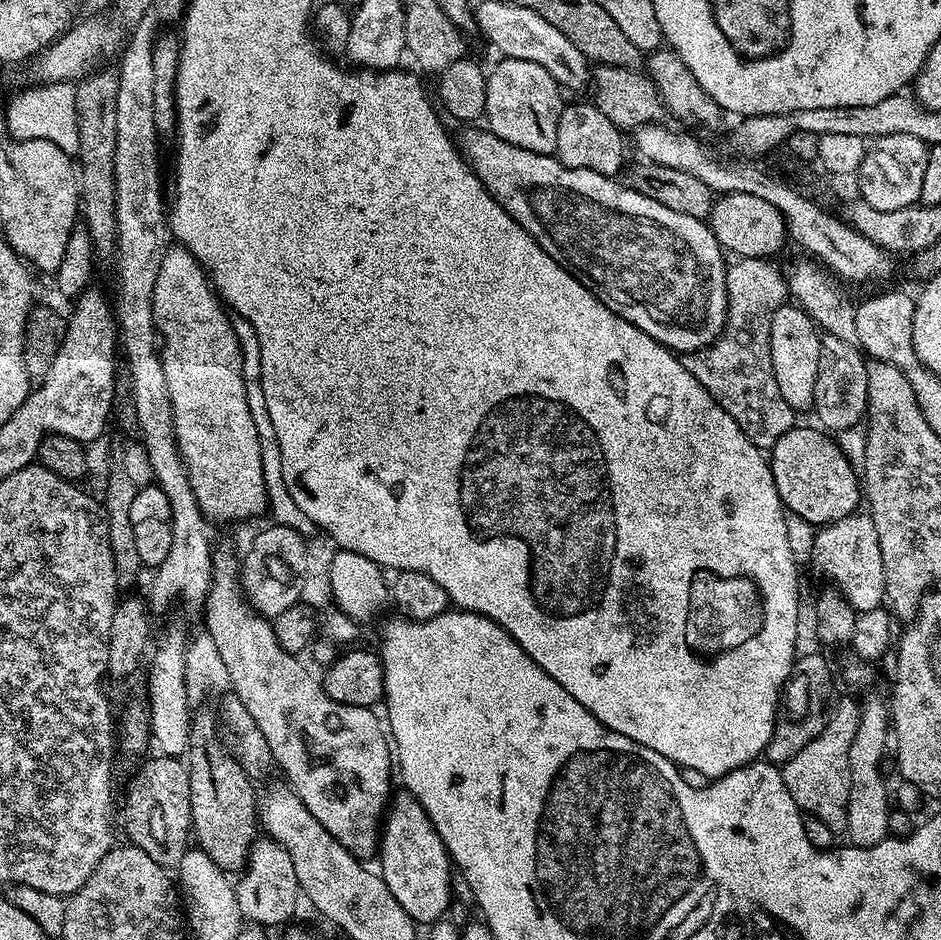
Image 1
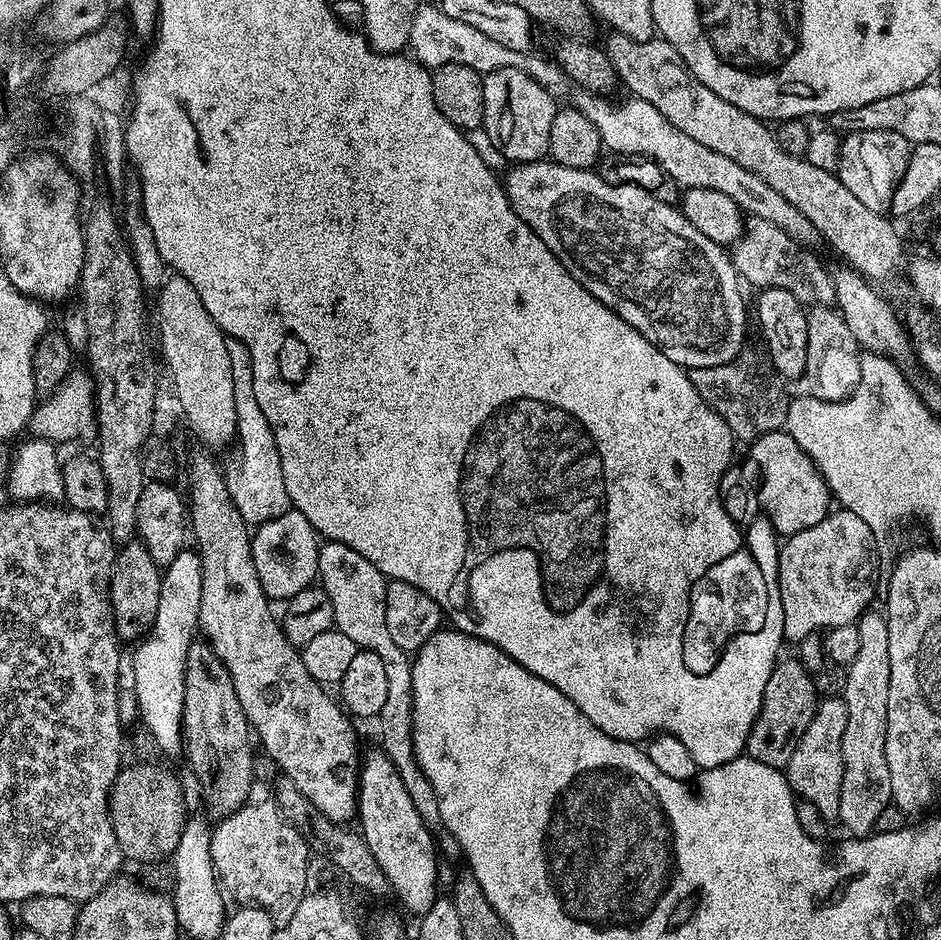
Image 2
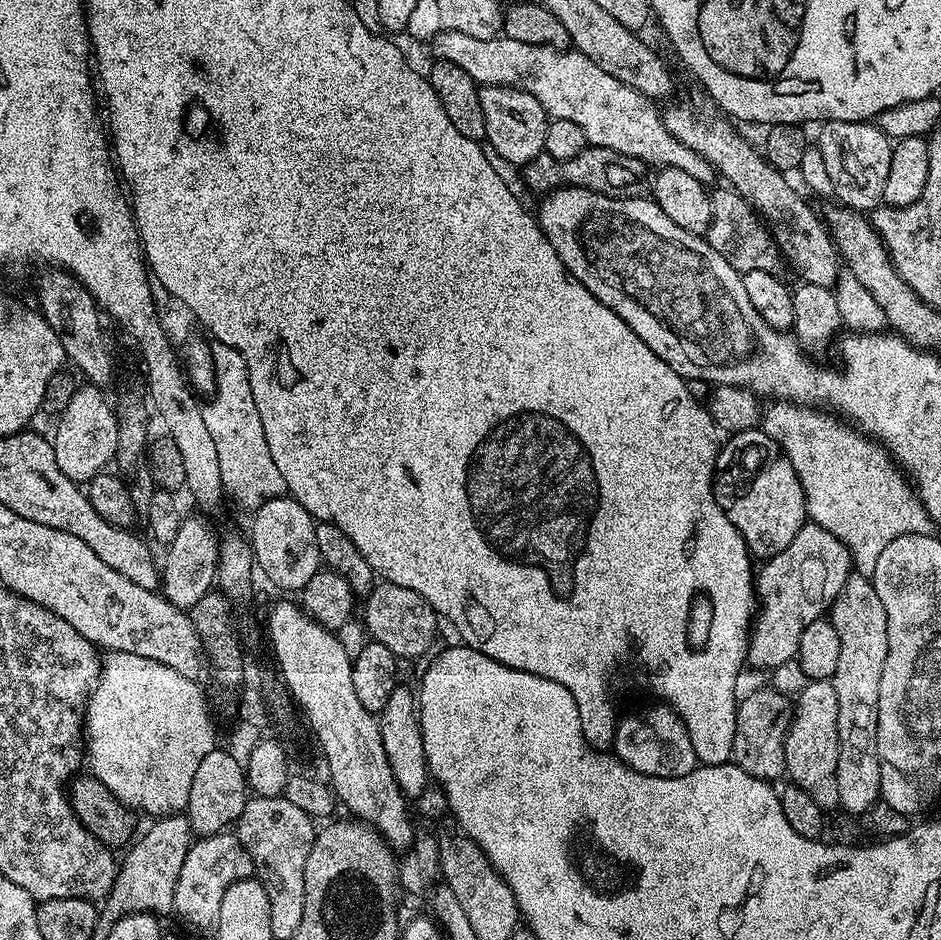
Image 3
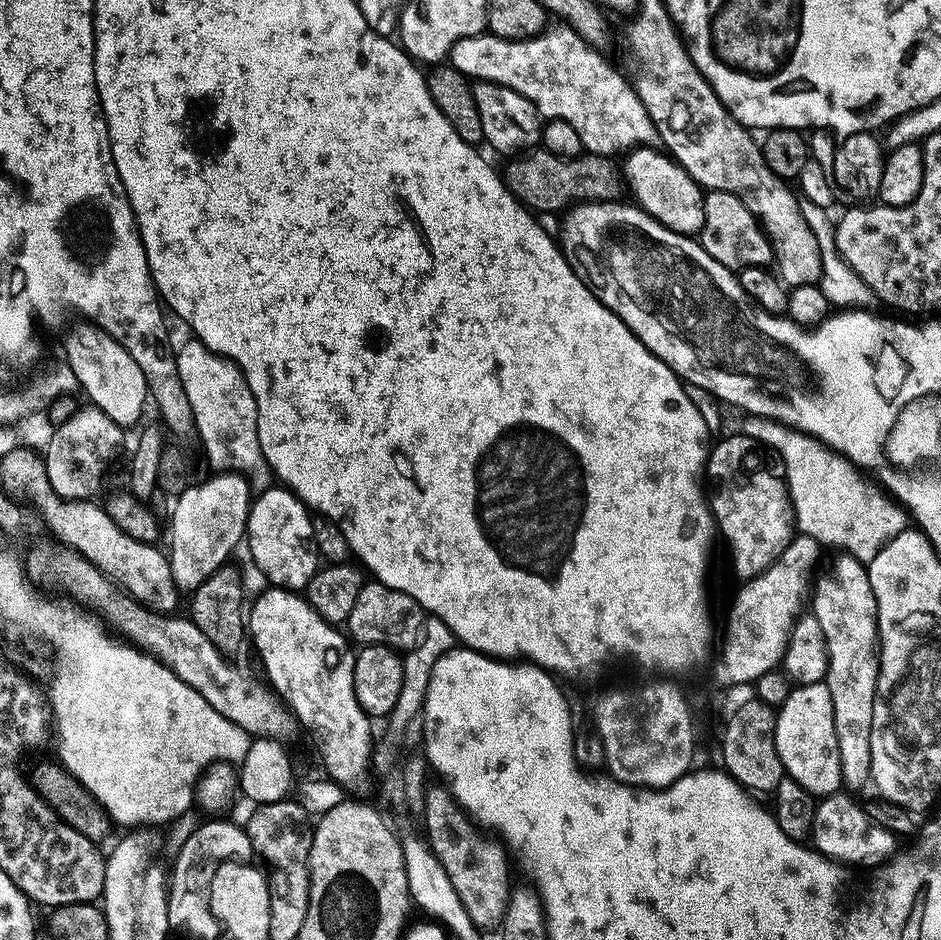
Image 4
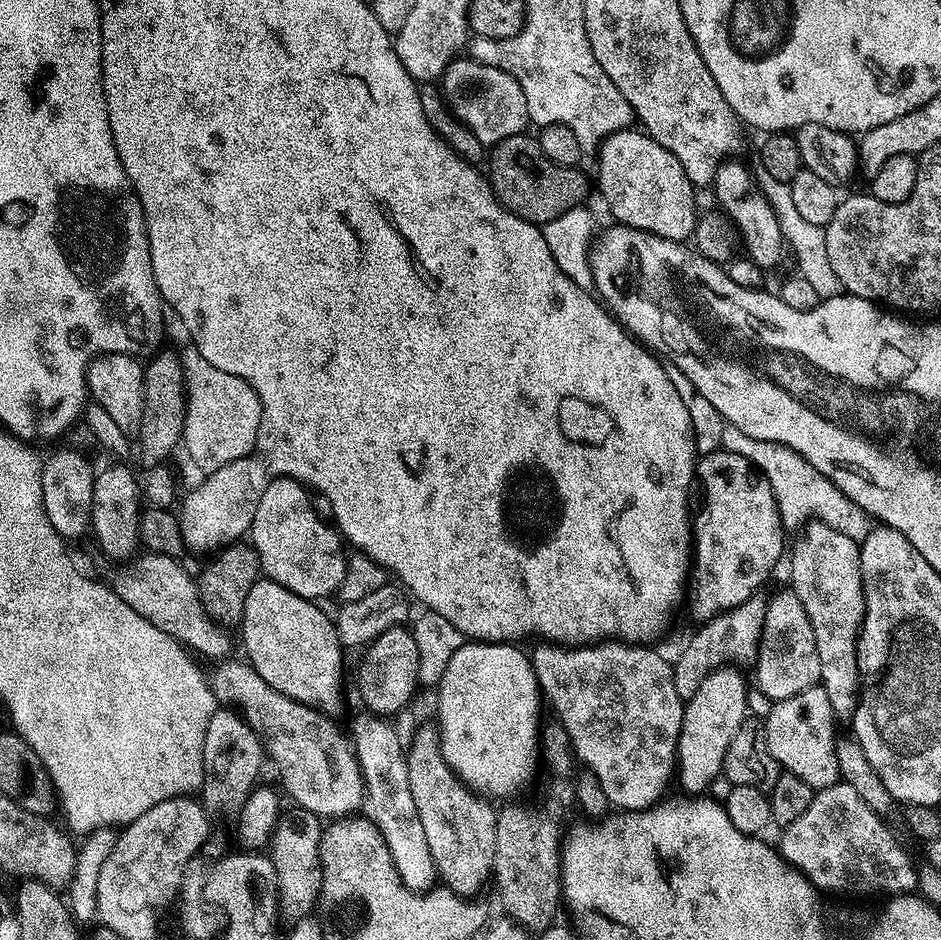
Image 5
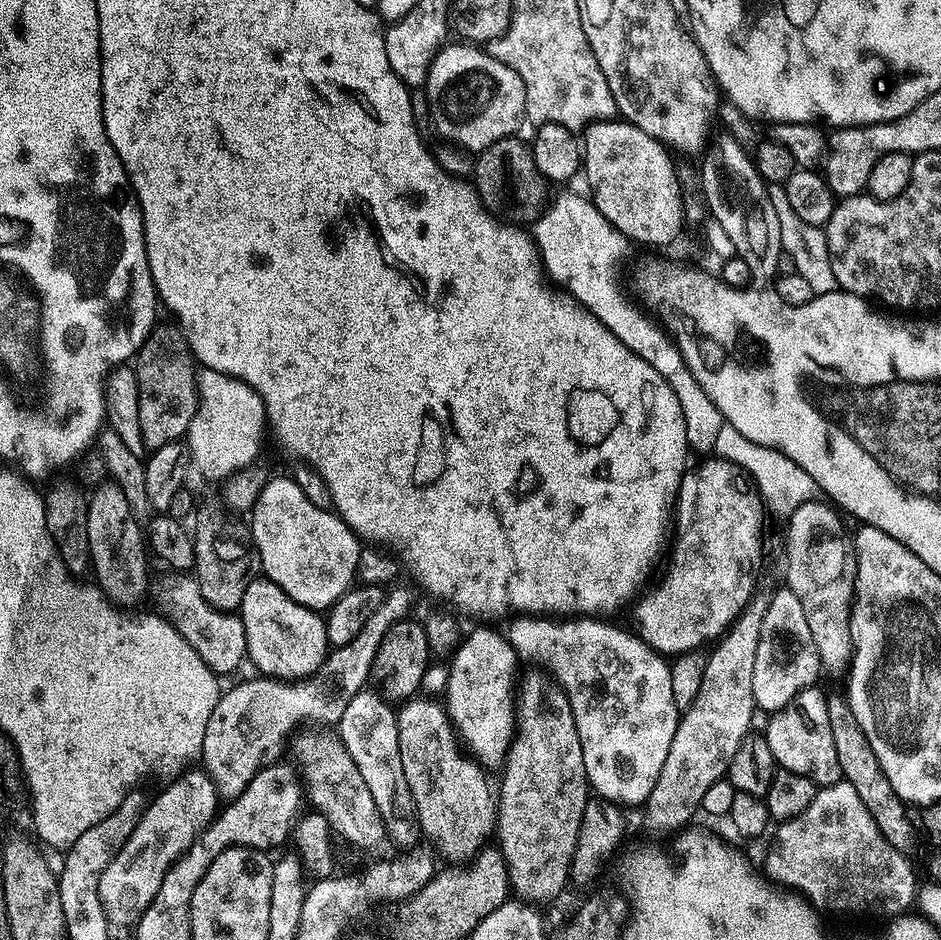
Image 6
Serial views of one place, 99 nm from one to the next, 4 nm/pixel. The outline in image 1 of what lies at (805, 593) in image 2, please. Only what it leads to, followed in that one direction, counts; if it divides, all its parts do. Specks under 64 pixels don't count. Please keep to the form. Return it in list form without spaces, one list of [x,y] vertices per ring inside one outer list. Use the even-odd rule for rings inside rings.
[[[867,511],[851,512],[846,518],[825,524],[812,540],[812,564],[828,580],[833,580],[835,591],[847,600],[857,614],[866,610],[874,610],[885,603],[886,570],[882,567],[882,550],[878,546],[878,530],[874,526],[874,518]]]

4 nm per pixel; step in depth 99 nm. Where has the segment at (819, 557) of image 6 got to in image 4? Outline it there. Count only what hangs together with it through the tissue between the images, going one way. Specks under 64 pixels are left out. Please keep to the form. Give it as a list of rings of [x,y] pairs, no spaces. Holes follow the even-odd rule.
[[[836,554],[828,572],[815,577],[810,588],[810,614],[818,618],[828,651],[830,702],[834,702],[834,730],[838,734],[838,754],[842,762],[843,787],[848,790],[869,783],[870,730],[876,701],[878,661],[878,633],[876,630],[876,599],[870,590],[866,565],[858,558]]]

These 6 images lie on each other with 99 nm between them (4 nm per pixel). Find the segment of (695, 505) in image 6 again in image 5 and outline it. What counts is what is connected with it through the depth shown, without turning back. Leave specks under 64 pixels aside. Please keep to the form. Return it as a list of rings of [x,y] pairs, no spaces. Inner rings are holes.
[[[719,450],[701,455],[696,462],[695,479],[704,487],[704,512],[695,513],[692,534],[692,563],[690,565],[690,591],[686,596],[686,608],[692,611],[696,622],[713,620],[718,614],[742,606],[761,591],[768,575],[776,568],[780,555],[785,555],[786,529],[780,520],[770,482],[742,454]]]

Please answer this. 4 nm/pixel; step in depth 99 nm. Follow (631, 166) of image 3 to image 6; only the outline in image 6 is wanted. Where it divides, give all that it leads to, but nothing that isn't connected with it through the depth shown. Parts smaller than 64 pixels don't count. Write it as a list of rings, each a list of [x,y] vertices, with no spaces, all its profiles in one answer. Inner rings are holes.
[[[515,135],[494,142],[486,151],[479,153],[476,160],[476,180],[474,187],[480,201],[491,216],[501,222],[511,222],[516,226],[527,225],[538,216],[545,205],[544,187],[546,181],[532,157],[532,149],[527,143],[516,140]]]

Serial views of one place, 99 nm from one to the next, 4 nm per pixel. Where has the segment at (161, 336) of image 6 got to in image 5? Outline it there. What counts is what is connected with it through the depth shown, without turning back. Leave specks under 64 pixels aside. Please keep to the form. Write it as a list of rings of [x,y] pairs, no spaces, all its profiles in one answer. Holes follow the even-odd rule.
[[[157,351],[149,364],[144,368],[144,405],[142,406],[142,422],[136,433],[138,452],[141,462],[146,468],[165,463],[174,446],[179,445],[184,434],[184,369],[180,367],[180,357],[174,351]]]

